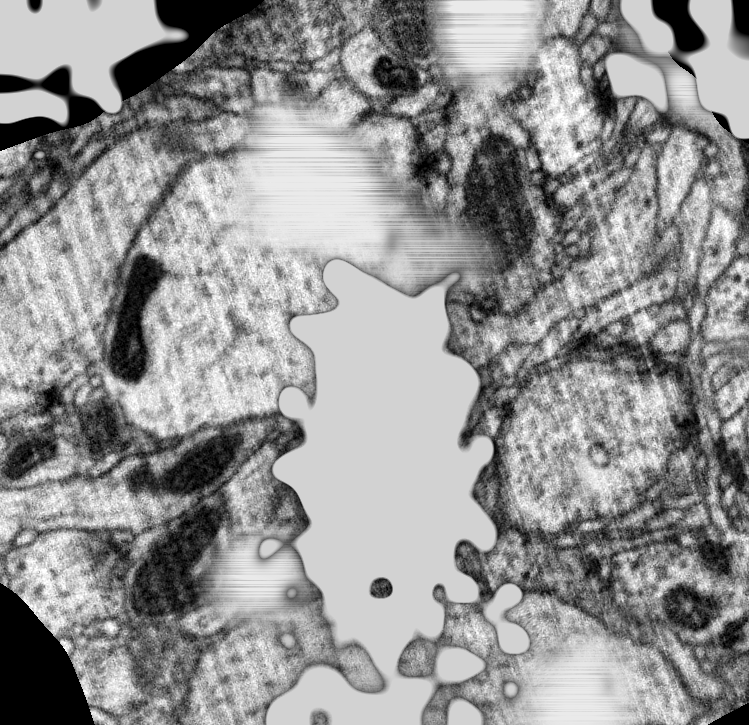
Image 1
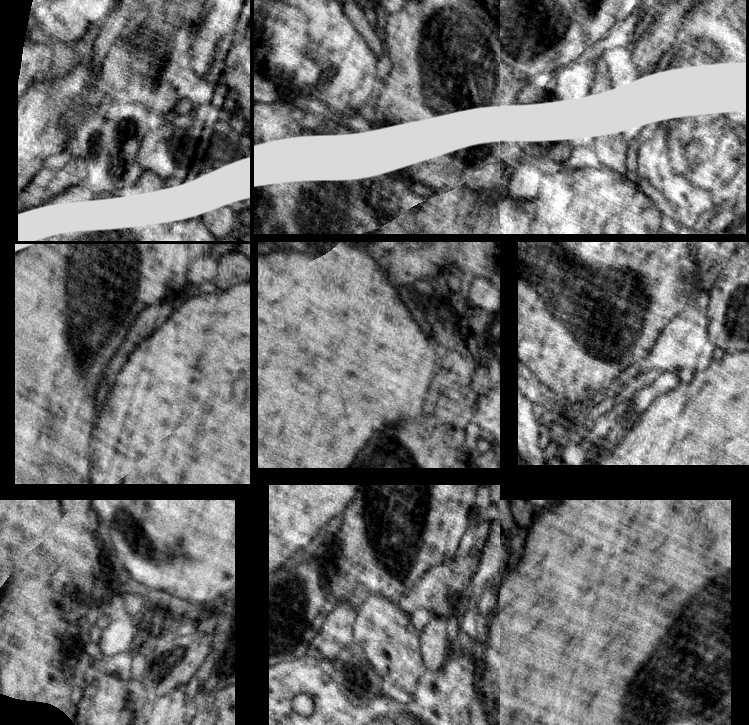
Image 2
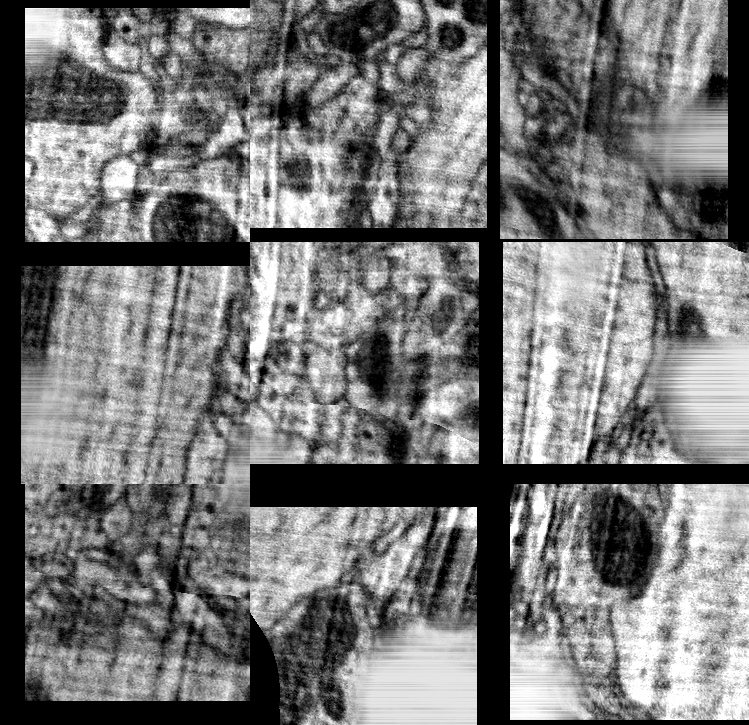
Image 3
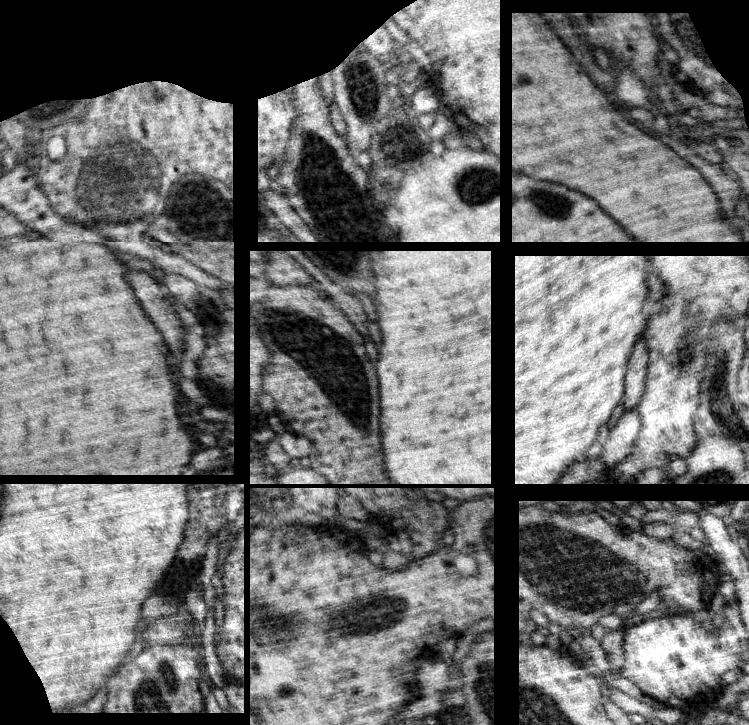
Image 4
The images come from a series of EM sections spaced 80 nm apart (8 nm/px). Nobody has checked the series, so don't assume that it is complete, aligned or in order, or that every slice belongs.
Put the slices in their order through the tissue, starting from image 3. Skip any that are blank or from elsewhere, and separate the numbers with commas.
3, 2, 4, 1

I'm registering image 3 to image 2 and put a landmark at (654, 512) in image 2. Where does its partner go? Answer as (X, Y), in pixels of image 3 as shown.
(112, 458)

